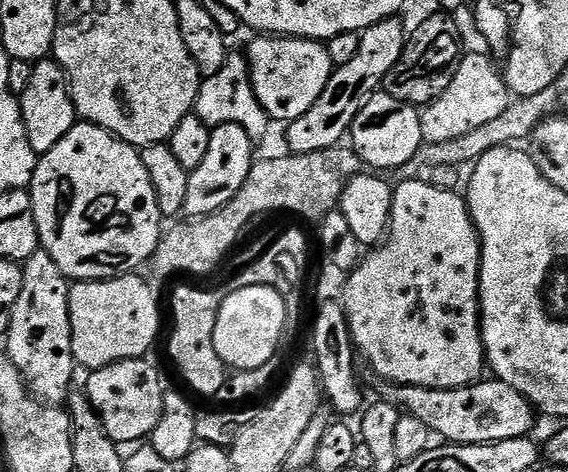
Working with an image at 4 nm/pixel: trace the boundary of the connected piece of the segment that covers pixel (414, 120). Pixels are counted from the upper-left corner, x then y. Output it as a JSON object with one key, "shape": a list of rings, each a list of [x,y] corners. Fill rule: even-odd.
{"shape":[[[379,91],[371,99],[367,99],[367,107],[363,107],[359,115],[355,115],[355,123],[351,130],[351,148],[366,166],[371,165],[369,167],[372,170],[399,171],[407,162],[415,159],[415,155],[424,144],[421,109],[403,103],[384,91]]]}

